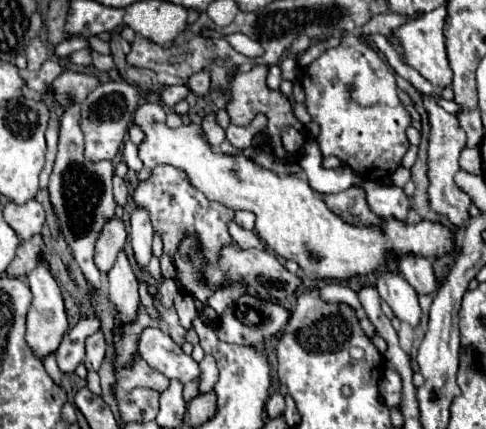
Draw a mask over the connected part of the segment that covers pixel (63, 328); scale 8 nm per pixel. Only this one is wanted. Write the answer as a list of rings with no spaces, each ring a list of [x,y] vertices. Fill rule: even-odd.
[[[42,261],[38,265],[38,269],[34,269],[30,275],[28,275],[28,285],[32,289],[32,305],[30,305],[30,311],[28,311],[28,323],[26,323],[26,343],[30,345],[32,353],[38,357],[38,359],[46,359],[50,353],[56,353],[62,337],[66,335],[68,331],[68,321],[66,321],[66,313],[64,313],[64,301],[62,301],[62,295],[60,295],[60,287],[58,283],[54,281],[48,265]]]

